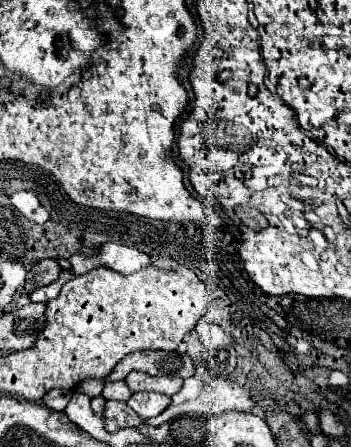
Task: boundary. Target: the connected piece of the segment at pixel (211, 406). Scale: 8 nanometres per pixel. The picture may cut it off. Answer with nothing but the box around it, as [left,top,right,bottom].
[145,378,255,426]

